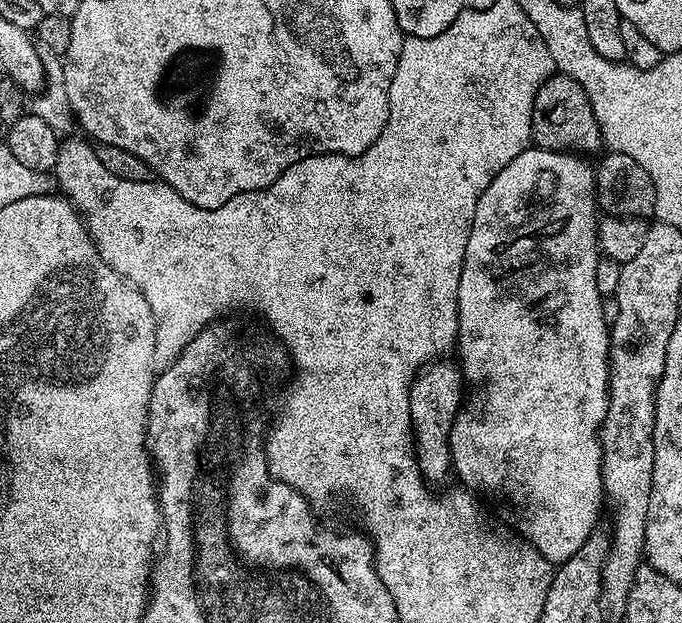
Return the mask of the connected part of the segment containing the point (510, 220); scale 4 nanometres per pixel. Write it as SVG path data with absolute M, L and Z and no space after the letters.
M530 146L525 152L518 154L518 158L514 158L514 162L510 162L510 166L506 166L502 174L498 174L494 182L490 182L490 186L486 186L482 198L478 198L478 210L474 210L474 222L470 238L466 242L462 278L458 282L458 367L463 379L472 383L472 389L469 392L467 389L450 430L448 449L452 451L451 471L460 475L460 480L466 487L473 488L484 496L505 500L520 515L514 525L515 531L554 566L570 559L584 545L588 535L597 531L596 519L600 516L603 495L598 431L608 409L610 324L606 316L604 320L605 301L598 294L598 286L594 286L594 270L598 259L596 177L593 169L590 166L588 169L584 160L587 159L576 154L549 152L539 146Z

